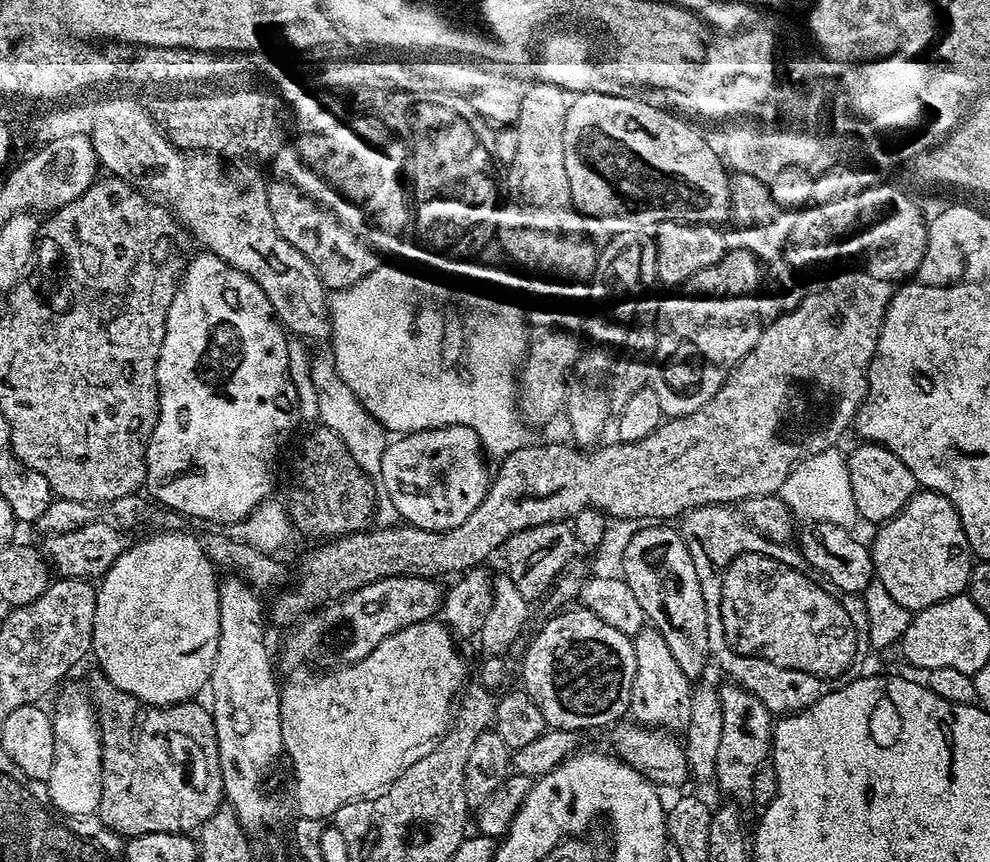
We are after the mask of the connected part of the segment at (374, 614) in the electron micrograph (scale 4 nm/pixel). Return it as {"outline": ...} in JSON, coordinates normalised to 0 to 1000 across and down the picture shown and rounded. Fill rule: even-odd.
{"outline":[[[391,668],[382,675],[366,680],[346,698],[330,702],[326,710],[330,715],[354,715],[357,719],[354,730],[356,748],[352,752],[351,765],[359,768],[373,761],[382,745],[394,740],[394,735],[410,726],[429,724],[430,720],[443,716],[448,704],[449,686],[449,679],[434,668]]]}

